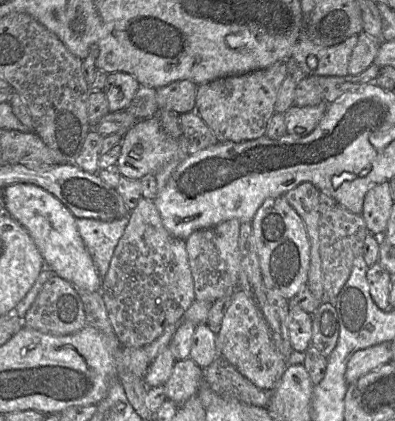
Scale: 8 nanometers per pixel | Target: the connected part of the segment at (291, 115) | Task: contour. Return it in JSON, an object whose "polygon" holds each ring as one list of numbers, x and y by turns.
{"polygon":[[323,100,312,106,292,105,284,112,286,133,295,136,308,135,324,116,328,104]]}

